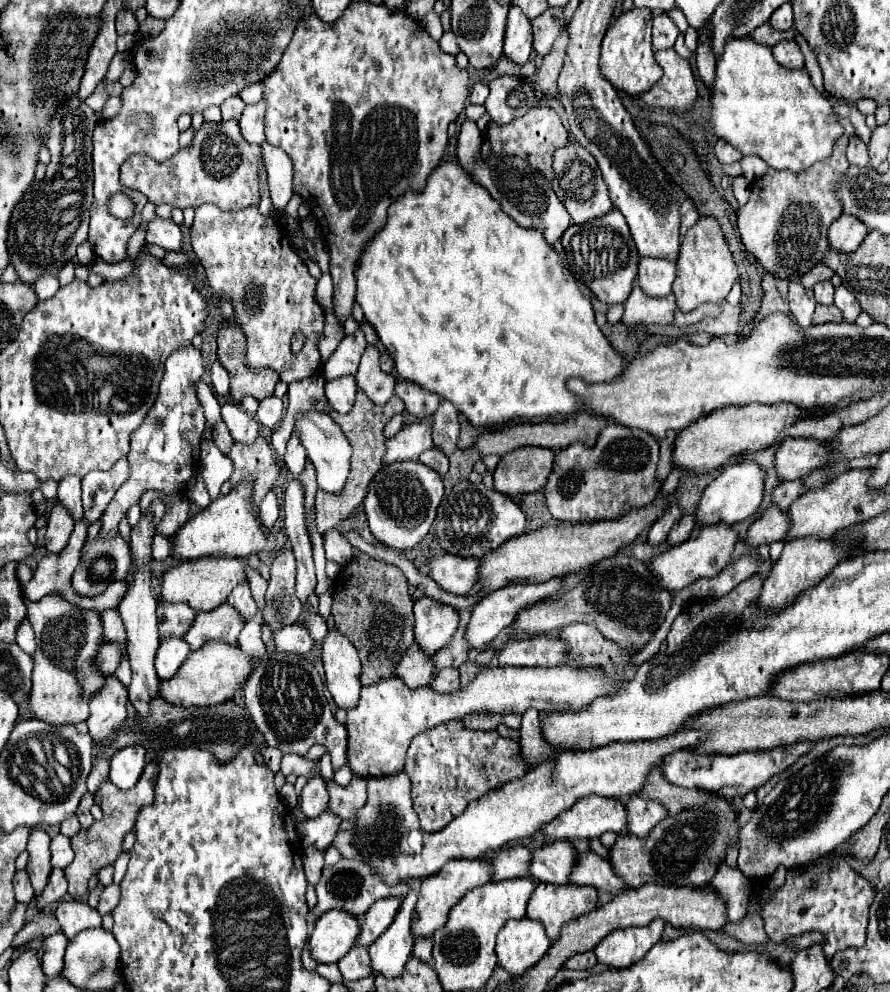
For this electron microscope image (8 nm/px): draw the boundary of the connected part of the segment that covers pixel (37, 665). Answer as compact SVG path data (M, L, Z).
M50 594L40 602L26 600L24 604L38 642L32 672L30 718L54 726L84 722L88 718L88 698L104 684L104 676L94 666L94 656L102 644L102 622L98 612L78 610L58 594Z

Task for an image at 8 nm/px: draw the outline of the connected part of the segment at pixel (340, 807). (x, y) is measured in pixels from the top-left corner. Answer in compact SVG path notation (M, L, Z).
M354 776L348 788L338 786L332 780L326 780L326 790L330 792L328 810L342 818L352 818L356 810L366 802L366 778Z

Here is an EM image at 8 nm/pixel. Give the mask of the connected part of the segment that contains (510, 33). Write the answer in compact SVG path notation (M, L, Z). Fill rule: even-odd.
M516 6L510 8L508 24L506 24L506 36L504 36L504 56L514 60L516 64L524 64L530 58L532 52L532 32L530 32L530 20L522 10Z

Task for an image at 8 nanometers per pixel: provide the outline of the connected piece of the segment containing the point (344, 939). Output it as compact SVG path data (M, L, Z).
M342 910L320 916L308 936L308 948L318 964L338 962L356 942L360 934L358 920Z

